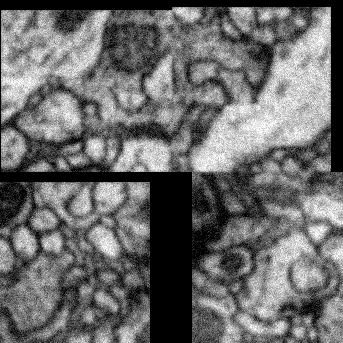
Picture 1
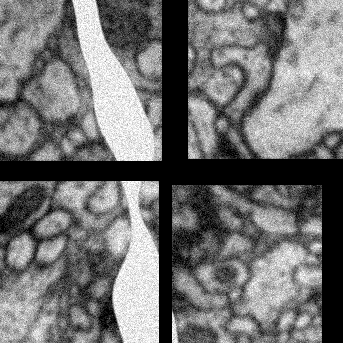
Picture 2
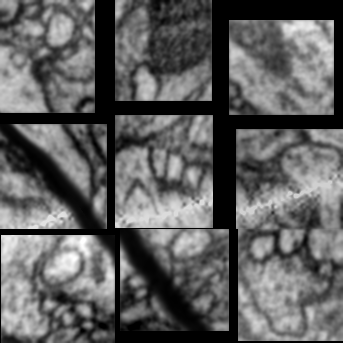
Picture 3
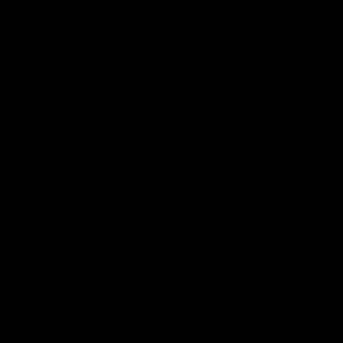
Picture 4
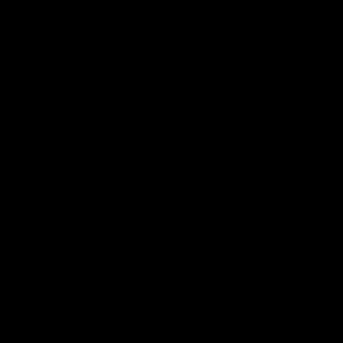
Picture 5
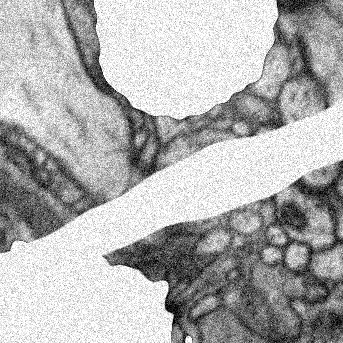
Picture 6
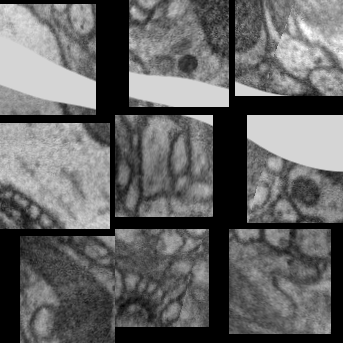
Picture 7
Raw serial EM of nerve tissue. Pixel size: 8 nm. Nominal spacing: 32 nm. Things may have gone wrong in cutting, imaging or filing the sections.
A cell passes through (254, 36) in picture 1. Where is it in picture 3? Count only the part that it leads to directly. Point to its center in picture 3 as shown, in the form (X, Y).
(44, 53)

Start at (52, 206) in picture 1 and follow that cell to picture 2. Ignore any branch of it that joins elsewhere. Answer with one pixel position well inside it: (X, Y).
(71, 192)

